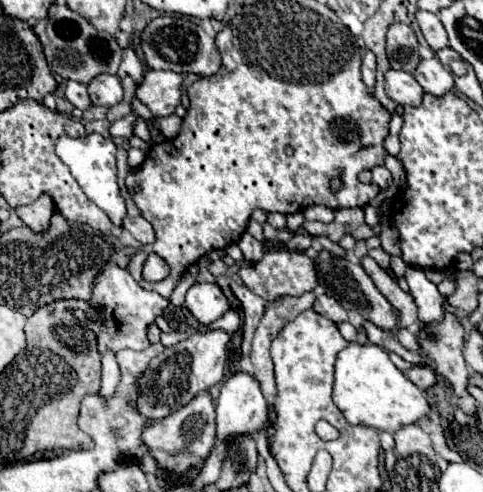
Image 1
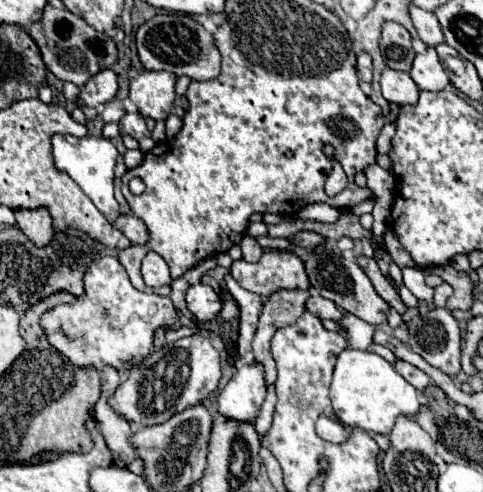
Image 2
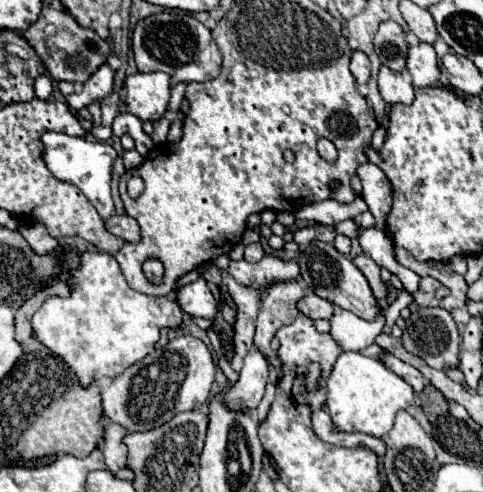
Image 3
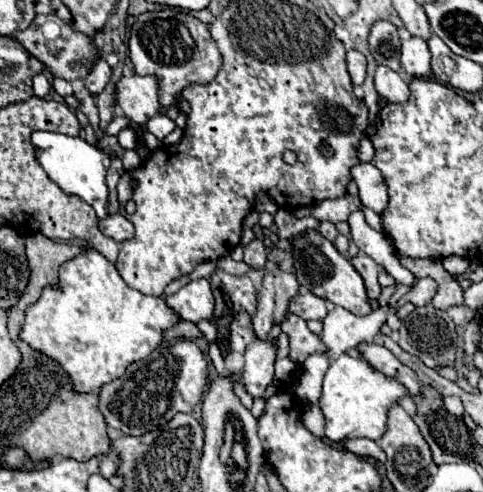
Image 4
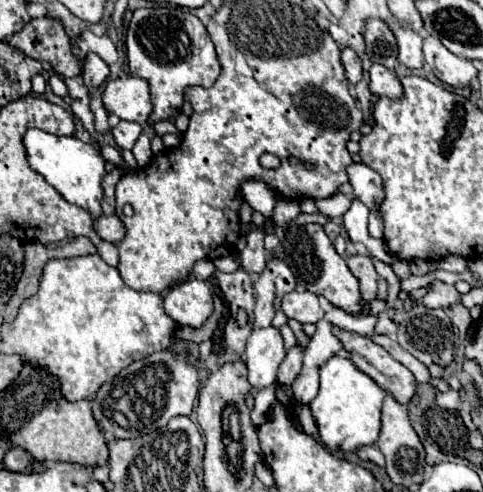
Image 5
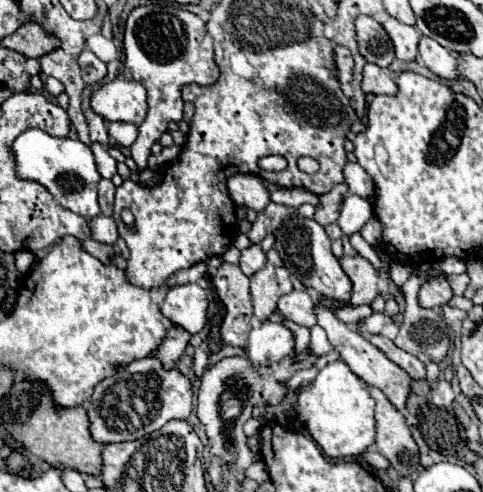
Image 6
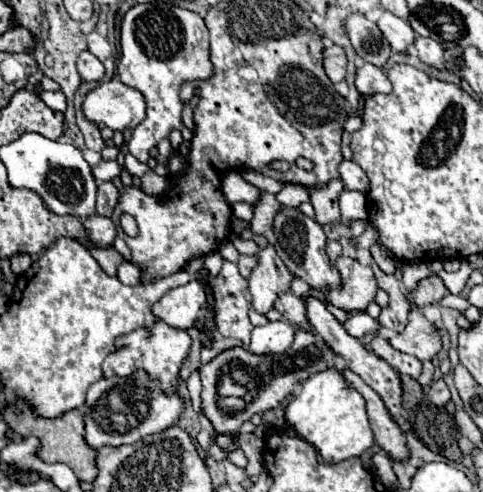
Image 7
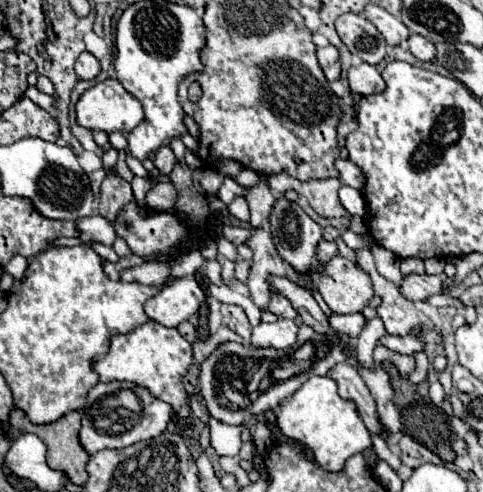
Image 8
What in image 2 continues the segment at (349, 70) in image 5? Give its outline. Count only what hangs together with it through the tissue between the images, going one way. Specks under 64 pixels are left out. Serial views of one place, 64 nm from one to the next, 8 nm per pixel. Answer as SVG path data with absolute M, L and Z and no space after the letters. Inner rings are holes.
M362 52L360 56L358 56L358 74L360 74L360 80L362 82L372 82L372 58L370 58L370 54L366 54L366 52Z

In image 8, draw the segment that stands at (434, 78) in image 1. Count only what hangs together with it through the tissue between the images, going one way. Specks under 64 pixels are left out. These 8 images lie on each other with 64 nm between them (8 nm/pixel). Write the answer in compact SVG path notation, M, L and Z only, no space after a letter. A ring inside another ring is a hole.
M370 4L366 8L366 14L368 14L370 22L380 30L380 34L386 38L386 42L390 46L398 46L398 44L402 44L402 42L406 42L410 38L410 30L406 28L406 24L398 16L392 16L390 12L382 10L380 6Z

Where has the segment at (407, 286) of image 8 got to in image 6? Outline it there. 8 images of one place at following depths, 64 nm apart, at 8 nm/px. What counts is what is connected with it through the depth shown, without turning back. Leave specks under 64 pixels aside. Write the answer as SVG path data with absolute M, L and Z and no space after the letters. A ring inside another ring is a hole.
M434 280L434 282L422 284L418 302L422 308L440 308L440 306L448 304L452 296L454 296L454 292L446 280ZM432 304L436 304L436 306L432 306Z

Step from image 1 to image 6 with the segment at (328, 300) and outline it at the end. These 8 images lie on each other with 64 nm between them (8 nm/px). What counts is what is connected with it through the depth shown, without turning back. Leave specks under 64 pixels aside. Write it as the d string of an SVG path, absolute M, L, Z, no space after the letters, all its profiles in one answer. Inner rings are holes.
M292 290L290 294L284 294L280 300L278 300L278 310L284 318L292 320L294 324L300 324L300 326L316 326L316 306L318 302L312 300L306 292L300 292L300 290Z

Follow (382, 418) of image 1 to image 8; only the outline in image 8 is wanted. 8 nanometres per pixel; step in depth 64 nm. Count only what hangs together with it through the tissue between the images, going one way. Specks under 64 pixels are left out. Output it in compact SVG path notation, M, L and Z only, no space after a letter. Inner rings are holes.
M310 376L300 390L296 390L296 394L286 398L280 406L276 426L284 436L312 450L316 464L330 472L338 472L350 456L372 446L370 432L364 426L356 404L340 398L336 382L330 376Z

